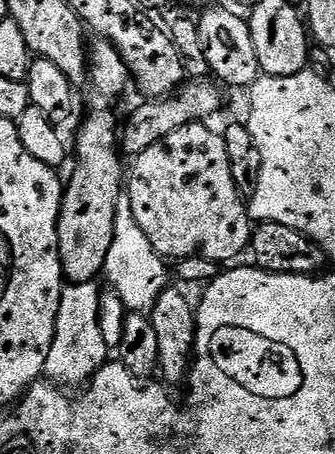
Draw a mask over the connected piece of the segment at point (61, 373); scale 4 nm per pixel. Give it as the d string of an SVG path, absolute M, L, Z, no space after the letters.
M69 284L60 295L60 306L56 316L56 330L48 358L44 364L44 373L57 386L80 385L92 380L110 357L108 345L104 342L105 330L99 327L99 297L101 290L96 285Z

